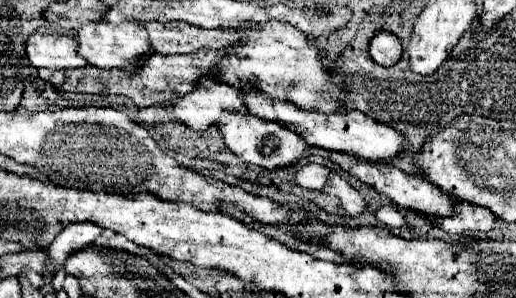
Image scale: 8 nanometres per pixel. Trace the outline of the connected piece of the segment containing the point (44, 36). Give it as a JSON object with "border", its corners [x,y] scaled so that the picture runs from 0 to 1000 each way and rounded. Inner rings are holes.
{"border":[[[74,97],[50,144],[54,198],[66,225],[89,232],[143,232],[167,225],[167,198],[151,185],[151,131],[109,117],[97,97]]]}

